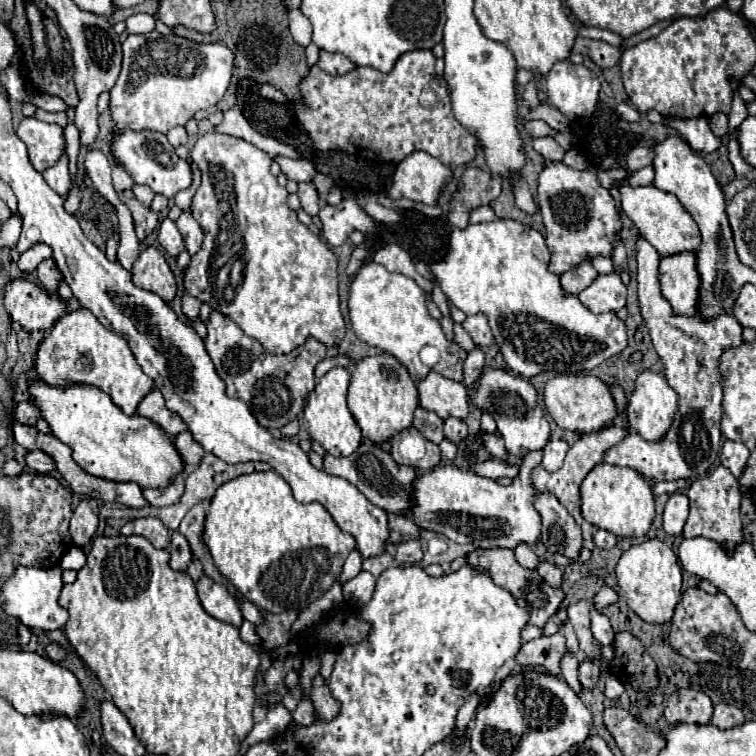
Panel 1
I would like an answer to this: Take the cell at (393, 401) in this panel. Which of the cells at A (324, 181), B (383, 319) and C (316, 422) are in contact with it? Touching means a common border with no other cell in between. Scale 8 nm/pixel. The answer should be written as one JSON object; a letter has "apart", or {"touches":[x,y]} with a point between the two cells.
{"A":"apart","B":{"touches":[400,363]},"C":{"touches":[348,406]}}

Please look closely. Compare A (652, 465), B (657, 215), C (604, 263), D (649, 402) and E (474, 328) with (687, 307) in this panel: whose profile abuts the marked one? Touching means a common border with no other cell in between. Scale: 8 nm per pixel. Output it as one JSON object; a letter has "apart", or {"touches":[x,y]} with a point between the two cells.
{"A":{"touches":[666,298]},"B":{"touches":[679,252]},"C":"apart","D":"apart","E":"apart"}

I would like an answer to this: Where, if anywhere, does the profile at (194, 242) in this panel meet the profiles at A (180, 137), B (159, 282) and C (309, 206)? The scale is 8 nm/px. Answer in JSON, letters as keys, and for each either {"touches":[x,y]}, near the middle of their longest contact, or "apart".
{"A":"apart","B":"apart","C":"apart"}

